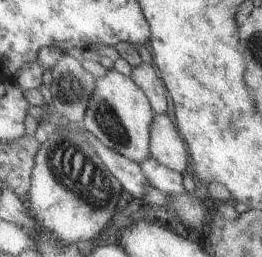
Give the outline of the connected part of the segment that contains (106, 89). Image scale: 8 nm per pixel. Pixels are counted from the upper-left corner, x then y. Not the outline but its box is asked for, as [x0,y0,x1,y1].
[83,68,154,164]

